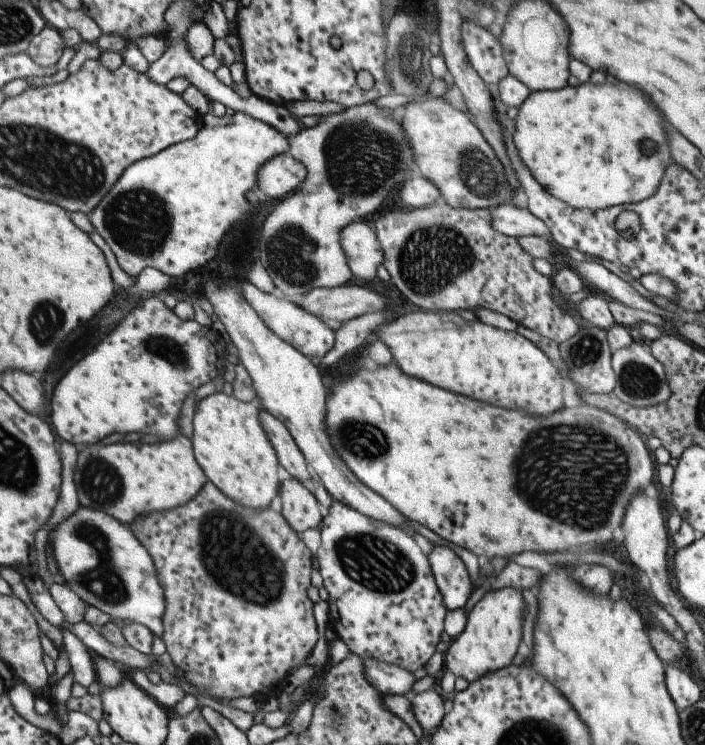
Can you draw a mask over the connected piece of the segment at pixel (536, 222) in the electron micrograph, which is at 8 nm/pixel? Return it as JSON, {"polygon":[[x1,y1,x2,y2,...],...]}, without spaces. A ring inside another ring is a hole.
{"polygon":[[507,202,489,210,491,226,501,234,514,238,536,236,551,240,545,223,526,208]]}

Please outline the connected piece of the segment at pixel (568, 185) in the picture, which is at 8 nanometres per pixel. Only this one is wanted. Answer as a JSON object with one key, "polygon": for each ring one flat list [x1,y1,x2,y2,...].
{"polygon":[[581,84,577,88,565,86,559,90,530,91,529,96,519,106,519,111,514,118,512,139,514,148,518,150,518,157,522,160,524,167,529,169,532,177,537,181,552,197,562,200,565,204,576,209,587,209,596,211,606,209,613,205,633,204,649,198,655,194,659,186,664,170,668,165,672,165,674,160,667,150,667,134,663,132,663,120,657,108,641,94,641,90,635,88,619,88,613,84]]}

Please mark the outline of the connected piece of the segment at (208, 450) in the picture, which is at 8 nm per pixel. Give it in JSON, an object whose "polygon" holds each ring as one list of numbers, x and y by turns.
{"polygon":[[213,392,194,404,191,444,194,459,207,481,234,502,251,509,264,509,278,494,278,460,261,428,257,397,241,402,233,395]]}

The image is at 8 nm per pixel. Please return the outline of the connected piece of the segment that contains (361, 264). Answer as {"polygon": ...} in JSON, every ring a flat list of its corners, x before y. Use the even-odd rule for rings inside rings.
{"polygon":[[362,220,350,222,341,229,340,245,350,273,359,280,374,282,383,255,373,230]]}

